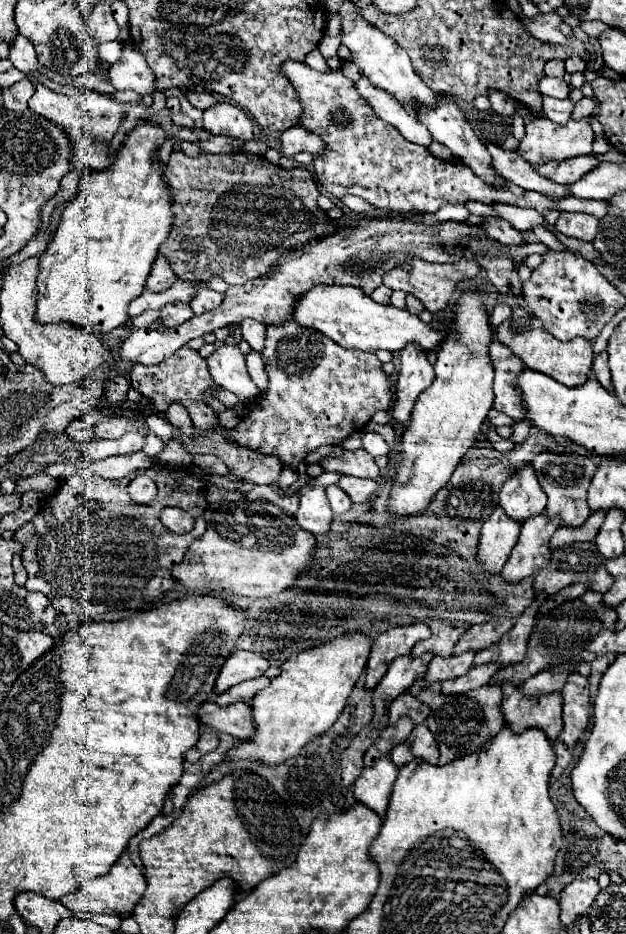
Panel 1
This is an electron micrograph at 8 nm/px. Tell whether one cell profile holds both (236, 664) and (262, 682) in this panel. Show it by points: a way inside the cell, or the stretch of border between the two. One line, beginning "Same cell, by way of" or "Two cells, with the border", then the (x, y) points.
Two cells, with the border (213, 695), (223, 694), (226, 690), (233, 688), (236, 684), (245, 682), (246, 680), (253, 680), (254, 678), (259, 678), (260, 676), (265, 675)

